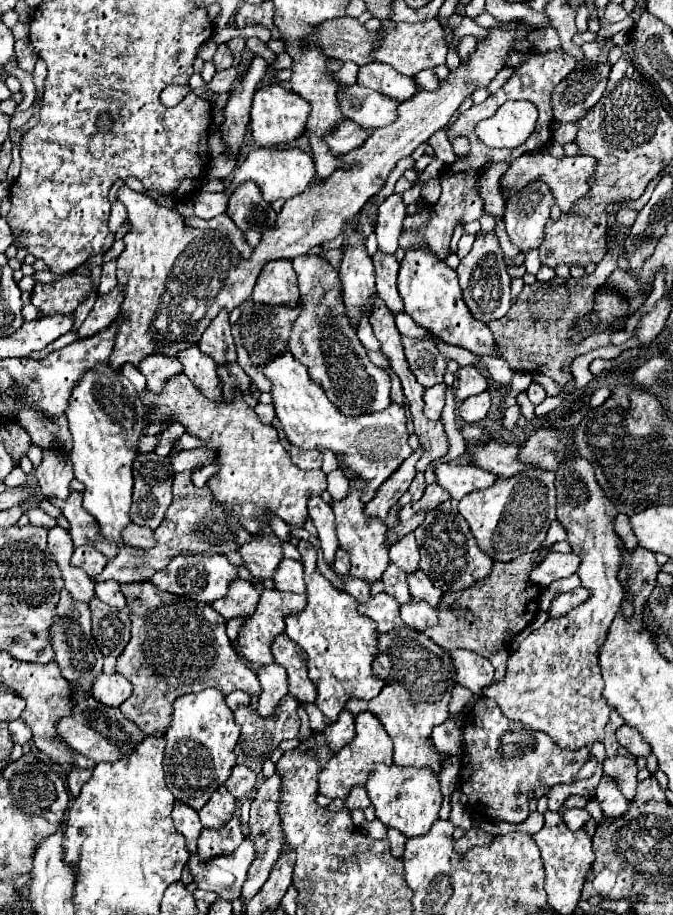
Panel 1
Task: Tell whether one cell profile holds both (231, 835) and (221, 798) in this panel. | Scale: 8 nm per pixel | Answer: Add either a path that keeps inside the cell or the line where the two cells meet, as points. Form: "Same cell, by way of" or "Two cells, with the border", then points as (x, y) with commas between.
Two cells, with the border (203, 828), (211, 830), (222, 830), (223, 826), (226, 826), (227, 822), (230, 822), (230, 819), (236, 813)

